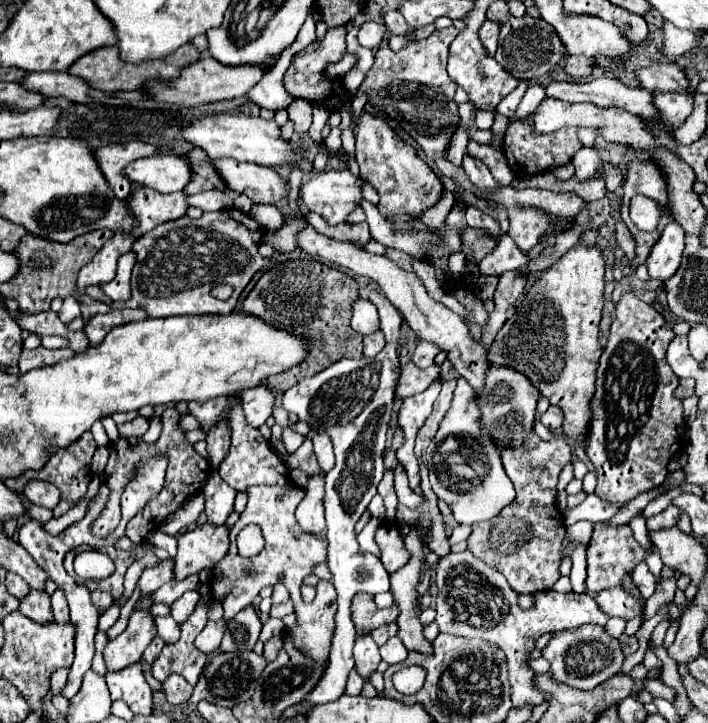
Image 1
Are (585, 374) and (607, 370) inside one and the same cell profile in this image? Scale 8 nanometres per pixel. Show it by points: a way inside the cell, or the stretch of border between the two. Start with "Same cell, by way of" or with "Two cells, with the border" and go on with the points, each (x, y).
Two cells, with the border (584, 446), (593, 417), (591, 402), (596, 392), (596, 371), (604, 348)

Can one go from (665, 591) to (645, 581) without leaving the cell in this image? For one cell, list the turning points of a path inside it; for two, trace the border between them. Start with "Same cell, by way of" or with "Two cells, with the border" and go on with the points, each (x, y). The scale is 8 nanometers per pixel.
Two cells, with the border (645, 599), (650, 598), (655, 593), (657, 584), (659, 583), (660, 579)

